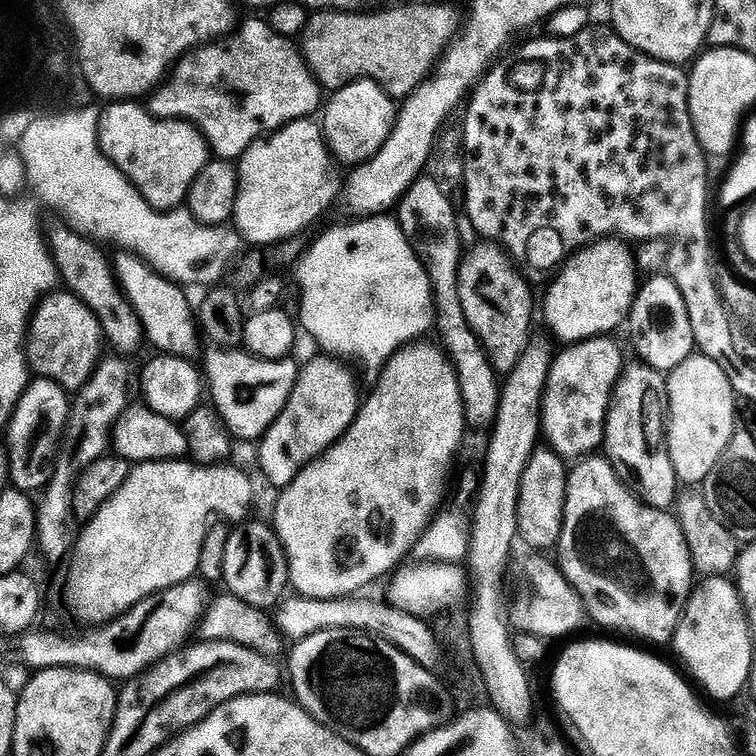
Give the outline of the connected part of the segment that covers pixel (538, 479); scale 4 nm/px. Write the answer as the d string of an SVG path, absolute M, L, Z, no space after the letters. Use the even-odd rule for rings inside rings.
M551 450L533 452L530 462L524 467L518 494L517 530L521 541L524 539L530 547L536 548L532 550L555 549L560 543L560 535L564 529L568 473L565 461Z

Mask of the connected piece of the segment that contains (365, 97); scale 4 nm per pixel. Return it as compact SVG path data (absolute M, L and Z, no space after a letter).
M356 80L345 88L331 93L332 101L323 109L322 131L329 152L341 165L355 166L374 158L392 133L398 115L393 97L381 90L372 80Z

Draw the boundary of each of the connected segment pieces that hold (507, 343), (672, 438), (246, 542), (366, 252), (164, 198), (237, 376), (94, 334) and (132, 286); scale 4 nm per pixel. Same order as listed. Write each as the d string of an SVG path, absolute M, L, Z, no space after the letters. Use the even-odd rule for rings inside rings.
M477 242L469 247L463 253L463 260L458 270L458 293L466 322L488 353L488 360L497 374L513 372L530 343L528 335L532 332L532 292L519 270L521 271L517 261L496 242Z
M693 354L674 371L667 373L668 407L666 409L666 431L668 453L674 462L676 479L681 485L700 486L720 461L730 438L736 432L736 403L738 397L731 388L730 380L710 358Z
M241 523L233 527L226 542L223 587L231 595L250 607L272 610L285 599L289 591L288 556L276 529L271 523L248 524ZM273 607L273 608L272 608Z
M377 214L371 218L360 218L356 224L344 224L341 228L332 228L329 232L324 232L312 244L312 249L305 251L298 261L300 267L300 301L298 302L298 312L308 312L308 308L328 308L328 304L360 304L360 300L368 300L370 307L368 308L352 308L352 340L324 340L319 347L325 353L337 354L342 358L348 356L373 356L379 362L387 361L389 356L393 356L396 351L405 344L411 344L417 338L424 338L428 330L433 327L433 306L432 306L432 290L428 282L427 270L424 269L416 251L413 248L413 241L408 239L406 234L400 228L395 219L389 218L384 214Z
M112 102L107 105L108 109L103 109L100 117L100 149L104 151L104 157L142 194L151 208L163 213L179 209L187 201L194 178L198 178L198 174L202 174L208 164L208 139L195 124L189 124L187 120L162 120L152 115L147 107L139 108L136 104L139 103Z
M247 350L215 352L208 357L202 368L206 373L207 391L210 396L212 392L212 400L216 403L216 416L237 441L259 441L280 417L294 390L298 375L295 359L262 360Z
M56 290L40 301L30 321L26 341L28 363L37 377L52 380L75 394L87 386L100 368L104 347L104 331L98 318L72 292Z
M131 254L119 258L120 261L115 261L114 271L128 299L132 301L132 307L140 315L147 343L152 343L157 353L195 361L196 355L202 351L202 339L194 308L188 305L188 300L184 297L185 289L164 276L159 276L143 260L138 260Z

